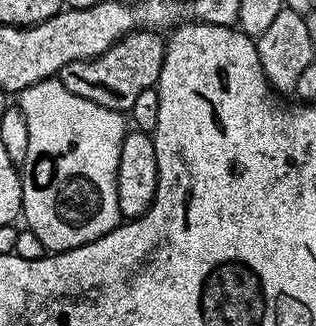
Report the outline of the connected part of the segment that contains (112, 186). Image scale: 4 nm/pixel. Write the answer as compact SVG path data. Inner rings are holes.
M57 78L35 82L21 91L19 100L21 112L27 118L27 158L19 165L24 227L33 231L50 253L78 248L116 228L122 219L117 201L117 171L127 131L126 117L107 106L79 98L79 94L71 94Z

